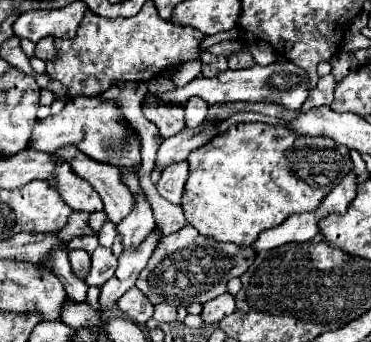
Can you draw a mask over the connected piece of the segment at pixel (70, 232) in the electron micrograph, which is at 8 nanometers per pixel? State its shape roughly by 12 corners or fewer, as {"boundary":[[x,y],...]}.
{"boundary":[[72,211],[58,239],[68,245],[74,237],[98,236],[90,231],[88,215]]}

